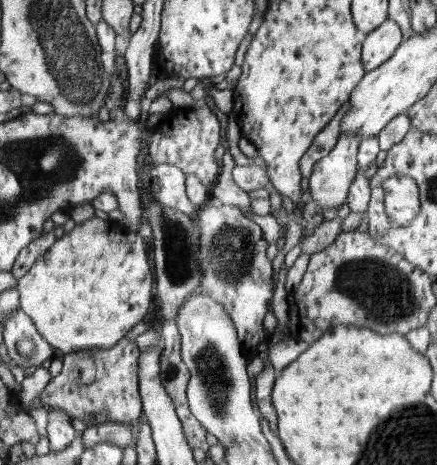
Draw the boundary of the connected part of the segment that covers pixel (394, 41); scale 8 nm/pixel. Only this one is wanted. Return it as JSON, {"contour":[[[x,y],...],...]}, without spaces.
{"contour":[[[390,18],[385,19],[368,35],[363,36],[361,62],[366,72],[389,60],[402,43],[401,37],[401,28]]]}

